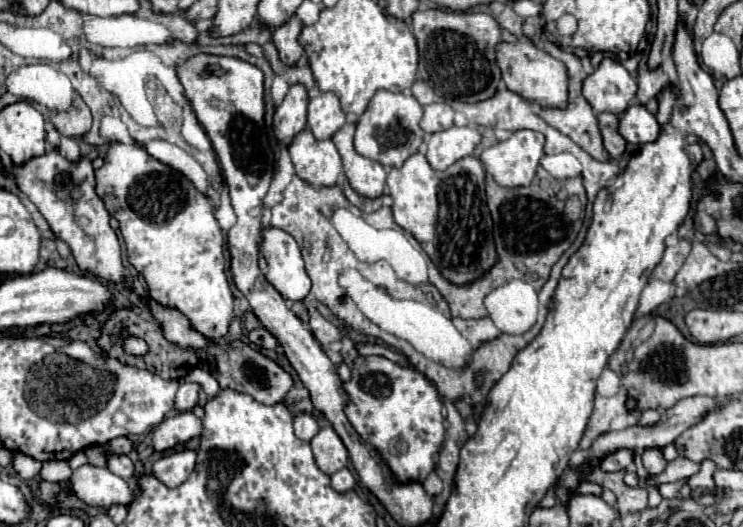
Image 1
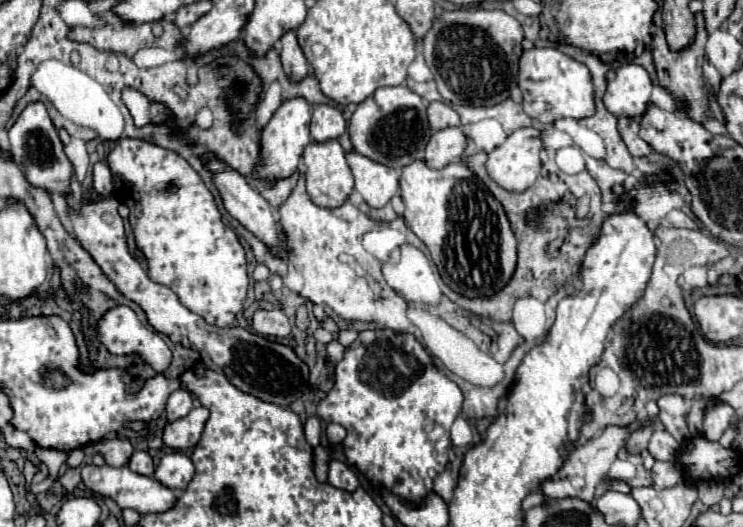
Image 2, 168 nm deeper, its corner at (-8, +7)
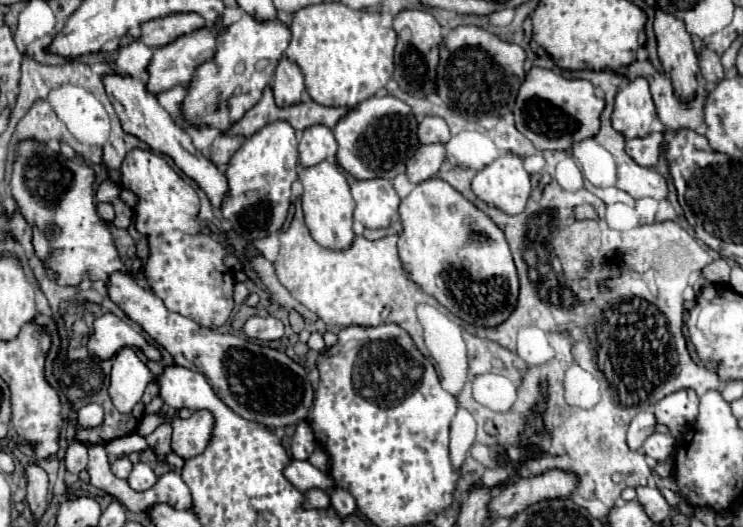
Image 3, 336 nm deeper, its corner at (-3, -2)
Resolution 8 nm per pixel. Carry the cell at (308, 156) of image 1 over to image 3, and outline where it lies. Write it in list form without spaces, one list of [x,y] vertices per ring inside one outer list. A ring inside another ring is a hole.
[[[321,162],[313,168],[301,168],[299,180],[303,184],[303,212],[305,224],[313,236],[313,240],[323,248],[347,250],[355,240],[353,232],[353,210],[355,202],[351,198],[351,190],[345,174],[335,162]]]

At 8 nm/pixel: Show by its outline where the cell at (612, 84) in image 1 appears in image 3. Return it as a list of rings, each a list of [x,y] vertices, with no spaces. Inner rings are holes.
[[[635,78],[619,90],[613,110],[613,128],[627,140],[649,136],[655,118],[655,104],[645,78]]]

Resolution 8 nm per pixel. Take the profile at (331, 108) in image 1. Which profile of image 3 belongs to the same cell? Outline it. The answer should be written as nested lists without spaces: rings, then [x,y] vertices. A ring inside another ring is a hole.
[[[311,126],[311,128],[303,130],[303,136],[299,140],[299,164],[303,168],[315,166],[323,160],[333,162],[335,152],[337,152],[337,142],[329,128]]]

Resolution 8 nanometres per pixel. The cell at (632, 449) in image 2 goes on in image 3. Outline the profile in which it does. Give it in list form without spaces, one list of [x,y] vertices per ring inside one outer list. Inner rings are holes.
[[[641,412],[633,418],[633,422],[629,424],[629,432],[627,432],[627,444],[633,450],[639,450],[641,444],[645,442],[647,436],[651,436],[655,432],[657,426],[657,418],[653,412]]]

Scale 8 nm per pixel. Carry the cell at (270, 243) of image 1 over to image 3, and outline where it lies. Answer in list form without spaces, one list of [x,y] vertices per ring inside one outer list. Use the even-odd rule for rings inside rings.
[[[103,74],[101,80],[103,80],[105,92],[107,92],[107,96],[109,96],[119,120],[121,120],[123,130],[137,136],[145,144],[149,144],[155,152],[171,156],[175,160],[175,164],[205,190],[211,204],[215,208],[219,208],[221,200],[225,198],[225,188],[227,188],[227,180],[225,180],[223,172],[219,172],[217,166],[193,146],[189,134],[165,112],[165,108],[159,106],[155,96],[145,90],[143,82],[139,82],[133,76],[121,76],[121,74]]]

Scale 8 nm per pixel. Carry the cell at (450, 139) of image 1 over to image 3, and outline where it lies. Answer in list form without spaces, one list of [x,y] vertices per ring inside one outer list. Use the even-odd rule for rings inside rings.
[[[429,144],[429,146],[419,146],[415,156],[407,162],[407,178],[413,184],[419,184],[423,180],[433,178],[441,164],[445,162],[445,146],[443,144]]]

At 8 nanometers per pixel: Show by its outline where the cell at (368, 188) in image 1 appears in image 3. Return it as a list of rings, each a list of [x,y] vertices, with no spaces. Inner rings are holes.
[[[385,178],[355,180],[351,194],[357,204],[355,220],[359,220],[365,228],[387,228],[391,218],[397,216],[401,200],[391,182]]]

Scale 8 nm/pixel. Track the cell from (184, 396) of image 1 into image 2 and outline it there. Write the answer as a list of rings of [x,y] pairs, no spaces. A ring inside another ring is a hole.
[[[180,387],[178,391],[174,391],[168,399],[168,405],[166,405],[166,417],[168,421],[174,421],[174,419],[180,419],[184,417],[188,411],[192,409],[192,393],[184,387]]]

